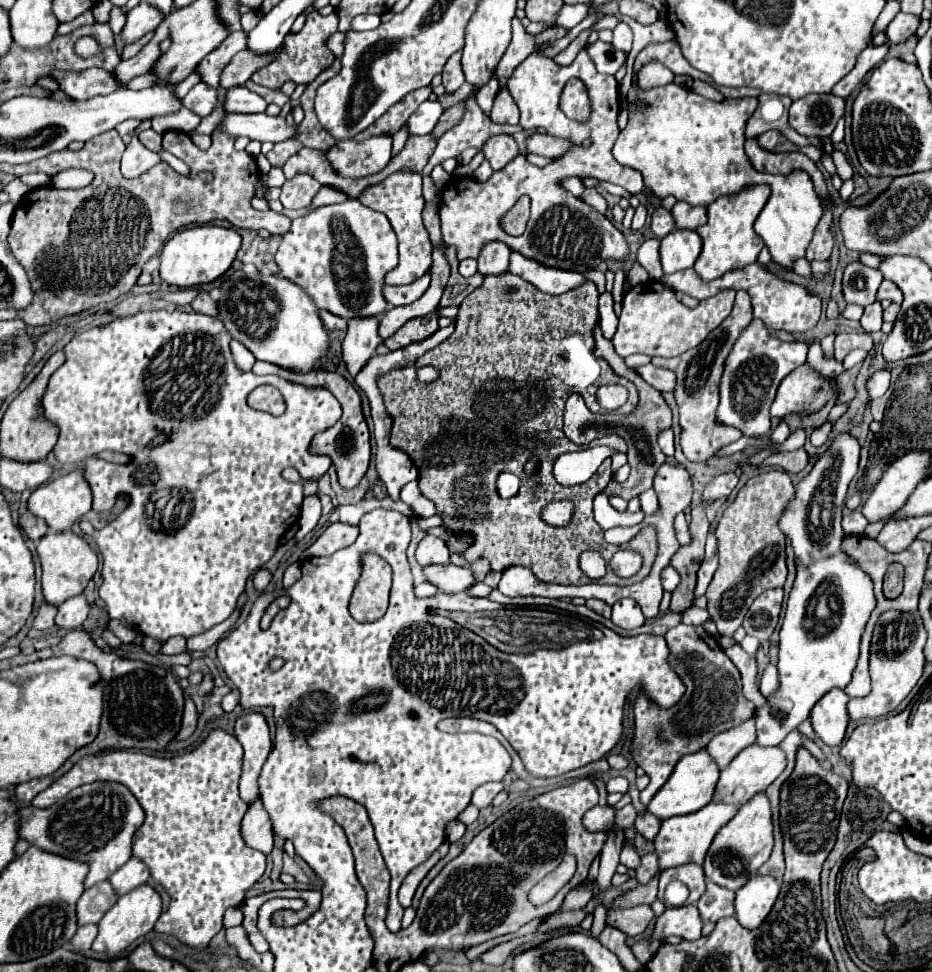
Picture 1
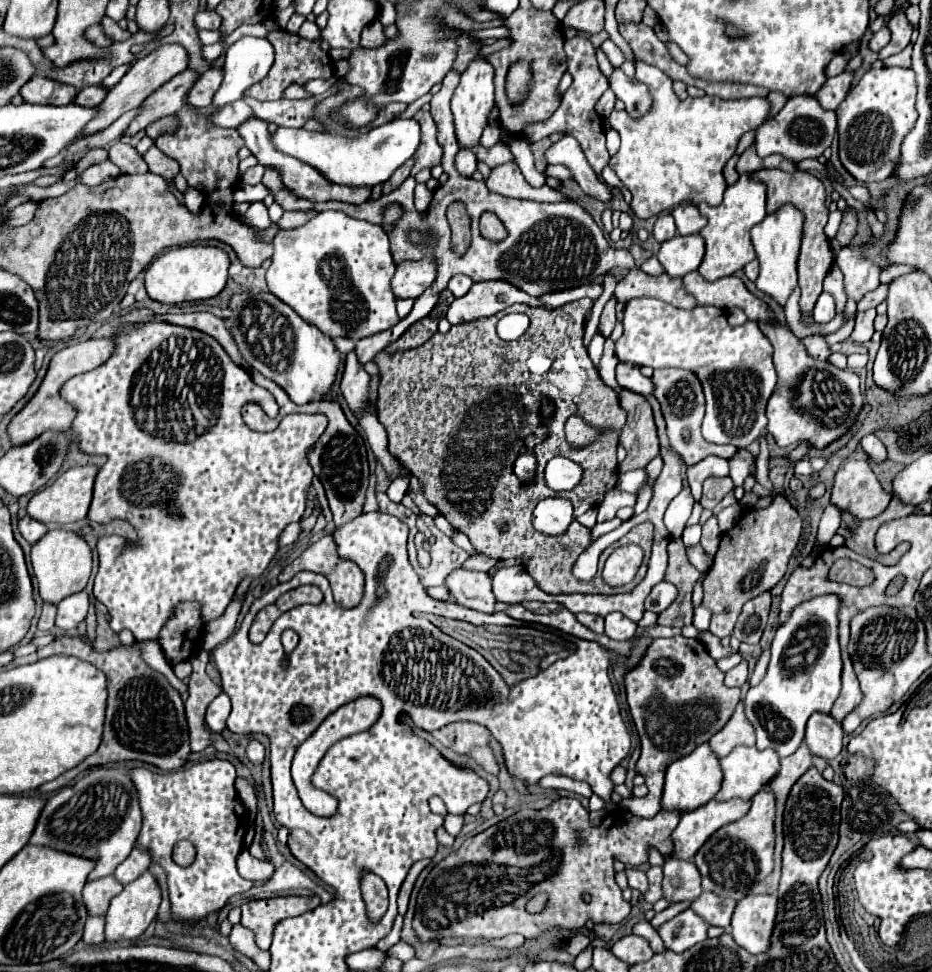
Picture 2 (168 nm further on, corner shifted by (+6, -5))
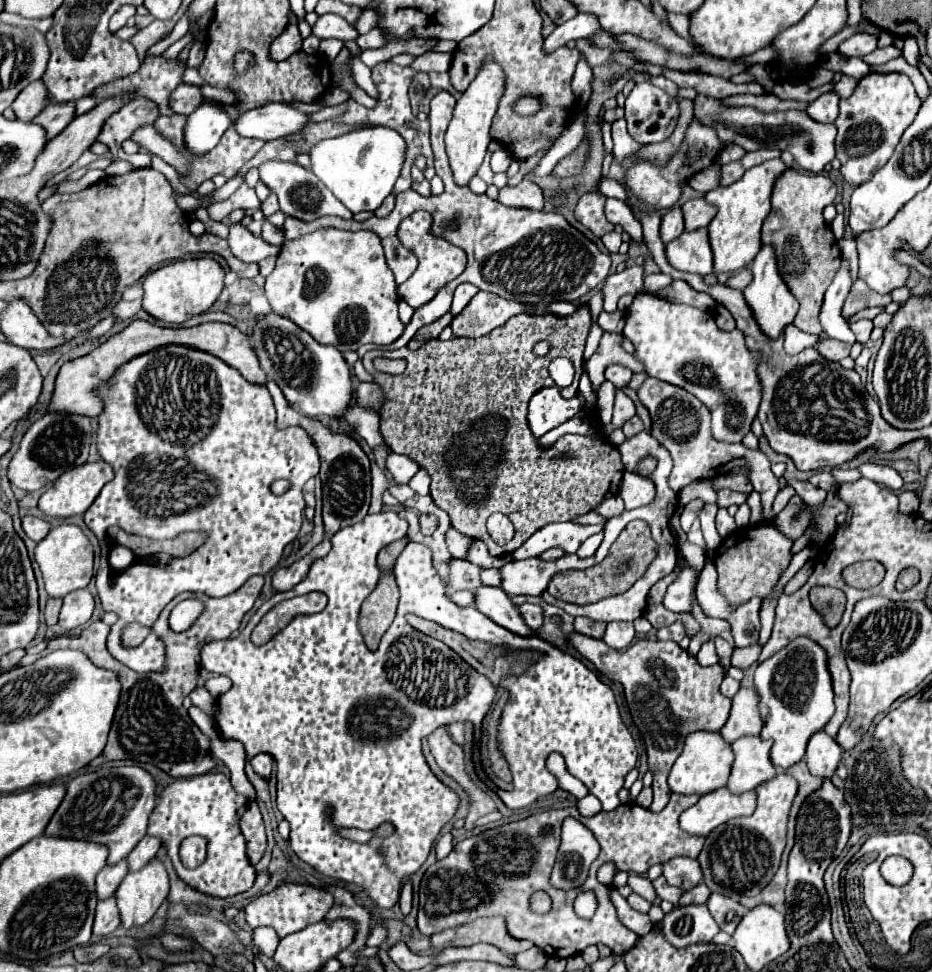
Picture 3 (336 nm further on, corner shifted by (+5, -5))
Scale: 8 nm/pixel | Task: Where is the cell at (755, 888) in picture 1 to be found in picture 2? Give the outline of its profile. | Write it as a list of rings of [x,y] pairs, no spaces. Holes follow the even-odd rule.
[[[746,895],[734,911],[732,931],[734,941],[748,953],[766,953],[774,931],[778,899],[772,895]]]

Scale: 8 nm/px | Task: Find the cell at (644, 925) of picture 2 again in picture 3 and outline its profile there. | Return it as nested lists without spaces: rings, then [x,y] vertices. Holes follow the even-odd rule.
[[[613,887],[613,891],[611,891],[611,901],[613,901],[615,909],[617,909],[617,915],[619,915],[621,923],[623,923],[625,927],[629,927],[631,931],[635,931],[639,937],[647,935],[647,933],[653,929],[653,923],[649,921],[649,915],[643,915],[643,913],[639,913],[639,911],[631,909],[629,903],[619,895],[619,891],[617,891],[615,887]]]

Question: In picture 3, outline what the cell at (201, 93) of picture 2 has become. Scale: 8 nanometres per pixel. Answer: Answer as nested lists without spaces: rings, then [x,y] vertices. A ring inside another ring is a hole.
[[[181,83],[173,93],[171,93],[171,109],[175,113],[183,113],[183,115],[191,115],[191,111],[195,111],[201,103],[203,103],[203,93],[199,85],[189,85],[189,83]]]

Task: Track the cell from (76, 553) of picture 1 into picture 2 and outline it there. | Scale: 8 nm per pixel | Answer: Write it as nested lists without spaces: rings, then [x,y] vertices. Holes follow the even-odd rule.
[[[54,529],[32,545],[32,567],[38,577],[42,601],[56,605],[64,597],[78,593],[86,587],[92,569],[92,551],[82,535],[66,529]]]

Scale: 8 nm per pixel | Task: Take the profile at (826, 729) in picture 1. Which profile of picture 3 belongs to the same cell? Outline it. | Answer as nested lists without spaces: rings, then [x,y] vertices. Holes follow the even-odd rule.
[[[817,731],[807,743],[805,763],[813,775],[831,777],[833,771],[837,769],[841,753],[843,749],[833,737],[829,737],[825,731]]]

